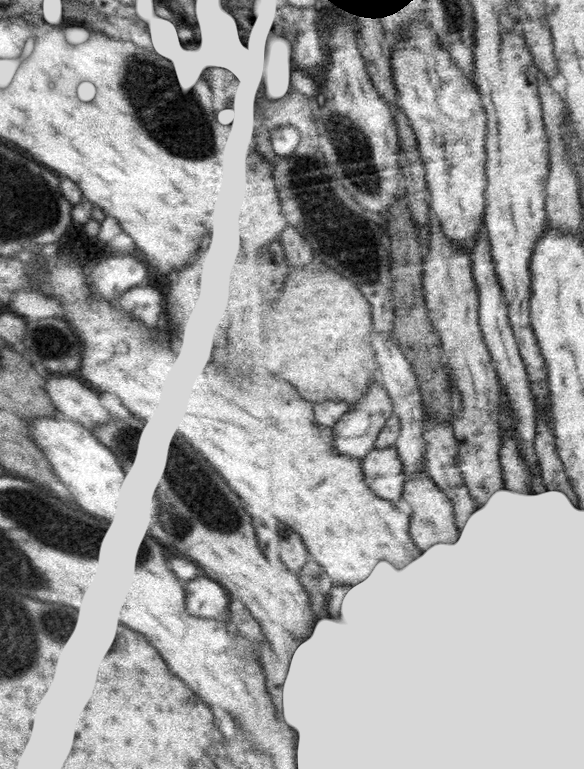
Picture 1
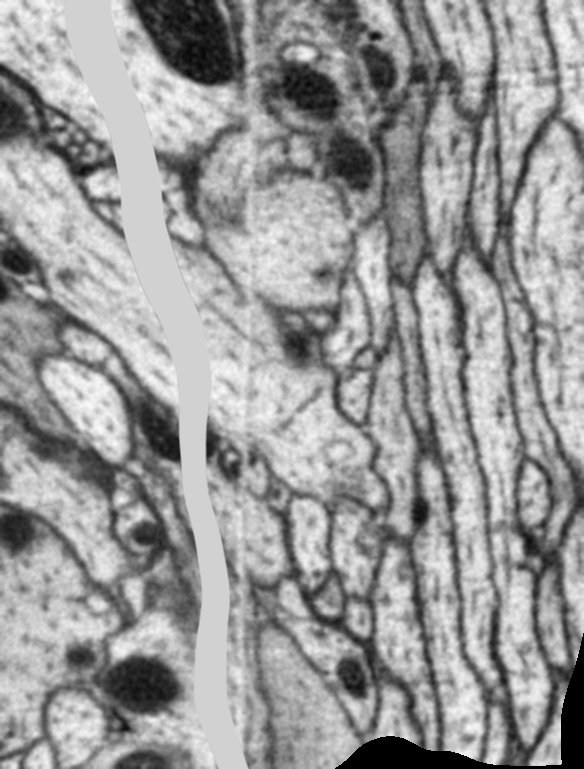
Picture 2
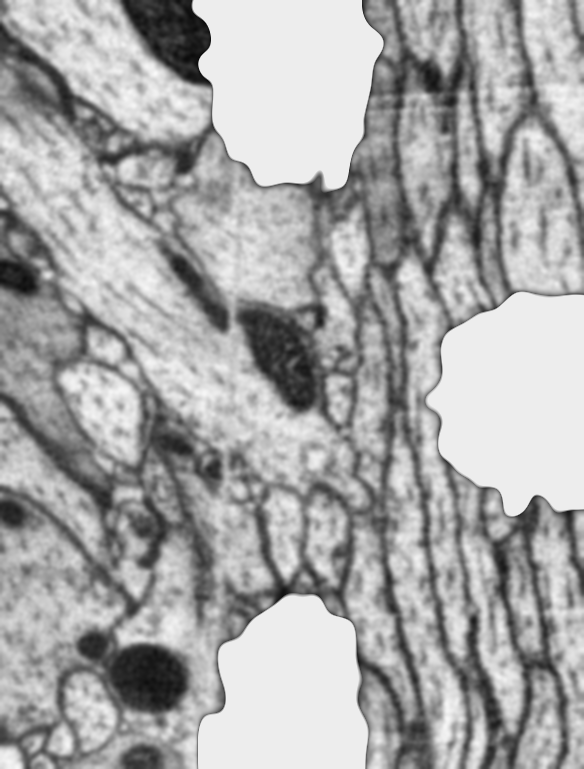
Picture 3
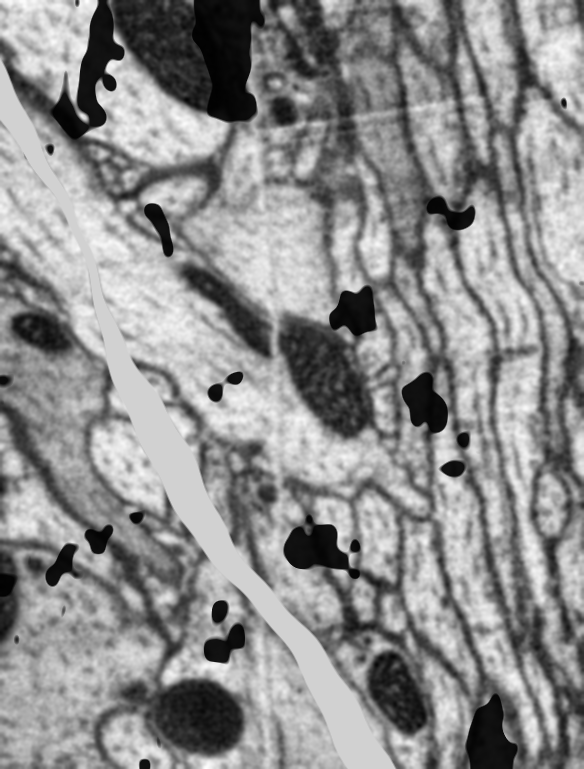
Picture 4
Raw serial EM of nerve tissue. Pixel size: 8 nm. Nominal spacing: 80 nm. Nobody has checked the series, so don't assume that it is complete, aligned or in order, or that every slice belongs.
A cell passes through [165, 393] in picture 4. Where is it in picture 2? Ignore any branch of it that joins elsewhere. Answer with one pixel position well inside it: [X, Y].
[88, 348]

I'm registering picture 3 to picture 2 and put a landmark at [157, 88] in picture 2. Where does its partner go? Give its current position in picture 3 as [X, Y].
[151, 87]

